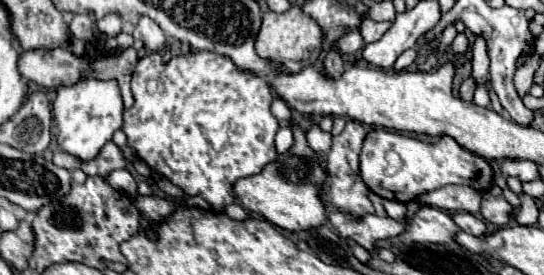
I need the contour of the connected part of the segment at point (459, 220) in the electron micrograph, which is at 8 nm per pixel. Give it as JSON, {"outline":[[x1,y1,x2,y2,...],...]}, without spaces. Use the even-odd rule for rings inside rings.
{"outline":[[460,211,460,213,454,213,452,215,452,221,466,233,470,235,484,235,486,233,486,223,482,219,478,219,476,215,472,213,466,213,466,211]]}

